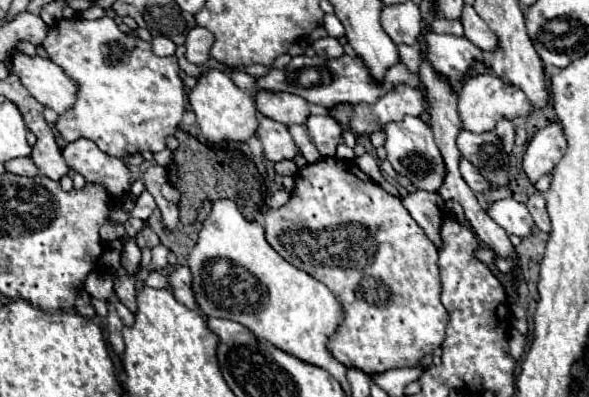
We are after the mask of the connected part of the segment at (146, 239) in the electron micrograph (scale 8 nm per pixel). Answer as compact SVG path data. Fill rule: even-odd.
M143 228L143 230L135 236L135 242L137 242L137 246L143 250L143 248L153 248L153 246L157 246L157 244L159 244L159 238L157 238L157 234L155 234L151 228Z

